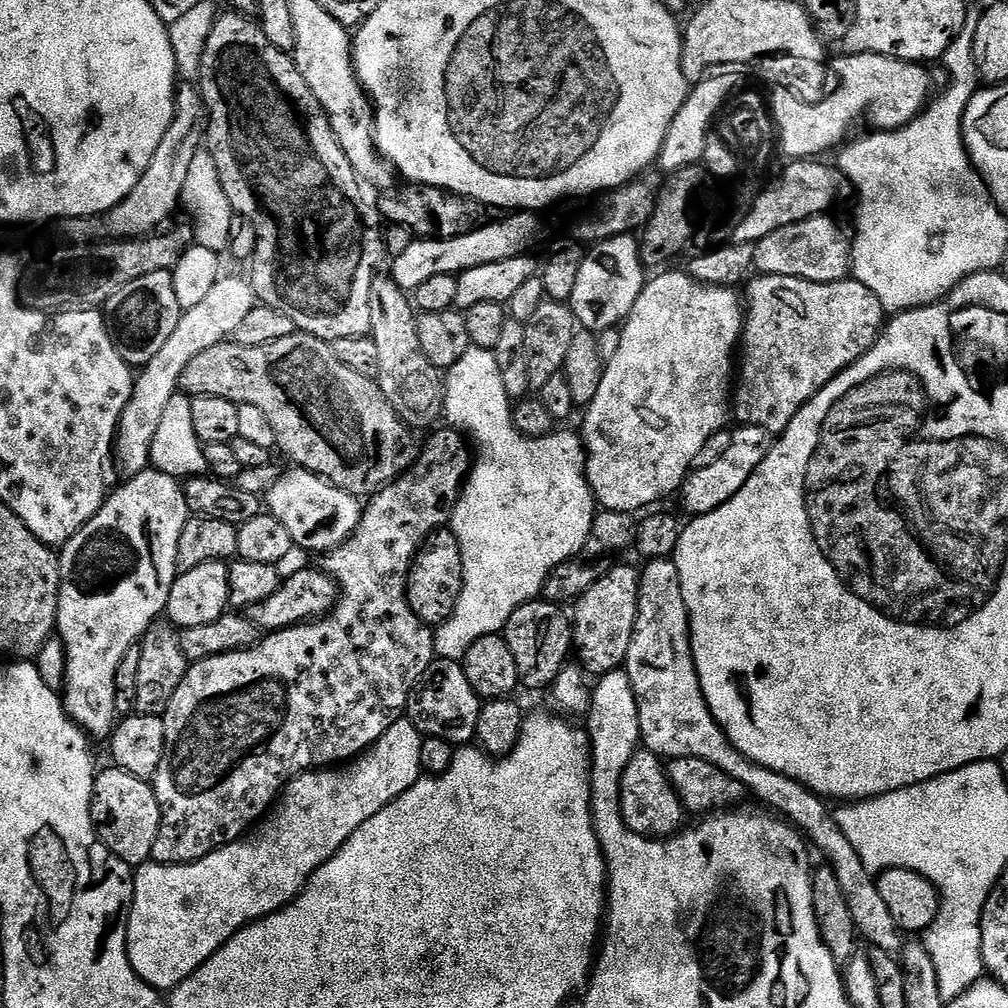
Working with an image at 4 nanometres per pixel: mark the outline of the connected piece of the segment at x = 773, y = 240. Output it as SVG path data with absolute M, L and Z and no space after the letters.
M812 216L797 224L774 230L754 245L755 271L765 276L797 276L803 280L830 282L834 276L828 272L828 260L840 252L840 236L828 218Z

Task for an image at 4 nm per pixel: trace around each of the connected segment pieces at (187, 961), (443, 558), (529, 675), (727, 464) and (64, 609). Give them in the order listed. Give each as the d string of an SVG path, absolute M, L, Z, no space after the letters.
M395 720L390 730L386 730L382 738L378 738L359 756L339 766L303 772L288 781L274 807L251 834L224 844L206 854L206 858L189 864L149 862L139 865L134 872L136 889L132 907L128 910L128 957L133 970L152 988L176 988L247 924L292 903L308 884L314 870L325 864L348 841L350 834L366 822L366 818L374 818L378 810L416 784L422 775L420 759L423 741L424 736L411 720Z
M450 530L433 532L416 551L412 568L408 571L408 601L410 610L429 626L445 624L454 614L454 606L462 594L464 575L462 574L462 550L458 538Z
M543 598L528 600L522 606L518 606L518 610L510 614L502 635L514 654L514 662L518 662L520 682L525 689L547 689L569 663L574 652L569 613L561 605Z
M740 426L737 429L732 432L732 441L726 454L722 454L722 458L718 458L718 462L713 462L711 466L702 466L689 472L684 485L680 487L678 499L689 512L689 517L705 516L710 514L710 510L718 510L718 506L730 502L730 498L734 498L734 494L746 486L750 474L762 466L770 447L770 433L758 426Z
M145 470L123 482L125 484L105 500L98 514L94 514L94 518L90 518L90 522L71 536L58 552L60 593L56 632L64 643L68 659L62 699L69 718L93 741L107 741L117 723L116 679L126 650L139 644L145 630L165 615L170 590L178 575L178 538L190 515L184 489L177 477Z

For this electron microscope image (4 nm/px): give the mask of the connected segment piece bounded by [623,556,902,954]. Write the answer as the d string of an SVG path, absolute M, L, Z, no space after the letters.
M663 556L657 560L649 560L639 569L640 589L638 590L638 618L634 618L634 638L630 638L630 650L626 654L623 667L630 678L630 686L634 686L634 698L638 702L638 726L640 742L647 751L665 761L678 758L702 758L702 762L710 762L720 770L726 770L730 778L742 782L749 793L757 796L761 805L767 806L773 813L791 822L807 839L811 847L816 848L825 856L827 867L838 874L838 882L842 886L842 894L846 894L846 902L850 906L850 914L854 914L857 933L869 940L873 949L880 949L891 954L899 953L902 947L902 933L894 922L889 907L886 906L882 894L878 894L877 877L862 862L858 850L850 846L850 838L842 834L833 809L827 808L825 801L798 781L786 778L769 768L763 768L746 758L730 741L728 735L720 729L706 698L702 694L702 686L698 678L698 670L694 666L692 653L692 631L686 610L686 598L682 598L682 582L678 578L678 566L675 559Z

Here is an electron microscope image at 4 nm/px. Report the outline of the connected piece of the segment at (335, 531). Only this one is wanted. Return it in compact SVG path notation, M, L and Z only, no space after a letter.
M295 466L289 467L289 469L289 472L288 469L281 471L278 482L274 482L274 486L268 492L266 508L270 515L278 518L278 522L282 522L282 526L286 526L286 530L290 530L293 545L297 548L304 548L309 554L316 554L316 552L323 554L349 540L356 527L360 525L361 501L346 490L334 486L330 481L323 480L321 476L310 470Z

